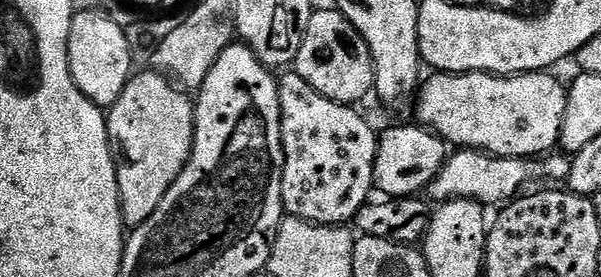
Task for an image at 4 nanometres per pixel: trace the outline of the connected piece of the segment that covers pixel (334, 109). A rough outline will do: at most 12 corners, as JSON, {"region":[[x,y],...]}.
{"region":[[297,72],[278,80],[282,207],[346,226],[379,133]]}

